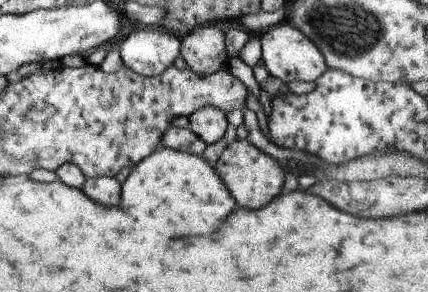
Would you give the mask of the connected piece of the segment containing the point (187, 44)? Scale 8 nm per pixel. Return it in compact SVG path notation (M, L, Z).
M216 24L198 25L179 39L182 60L197 75L212 74L225 68L224 28Z

